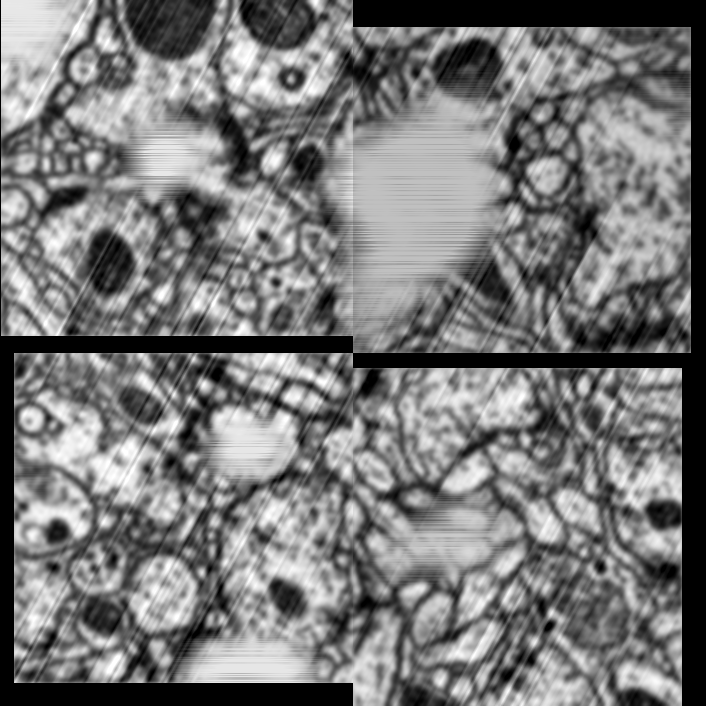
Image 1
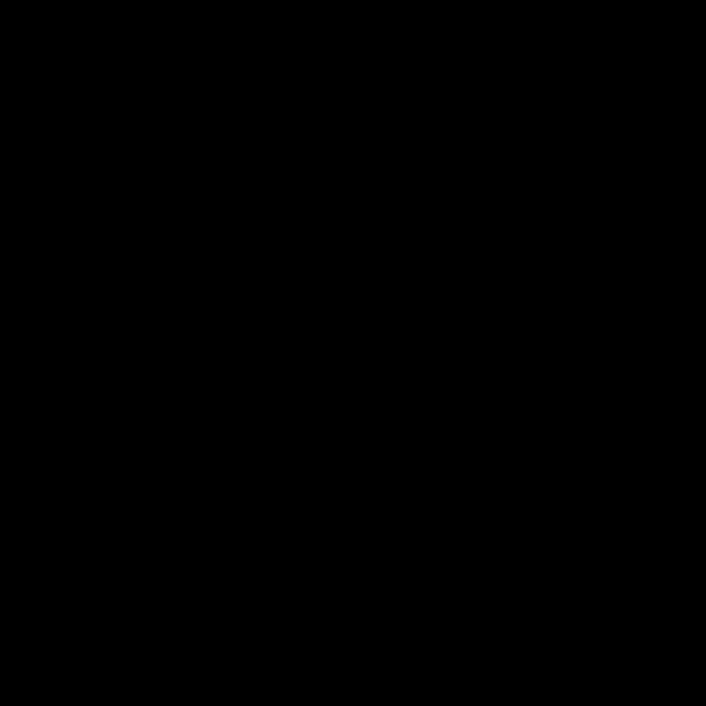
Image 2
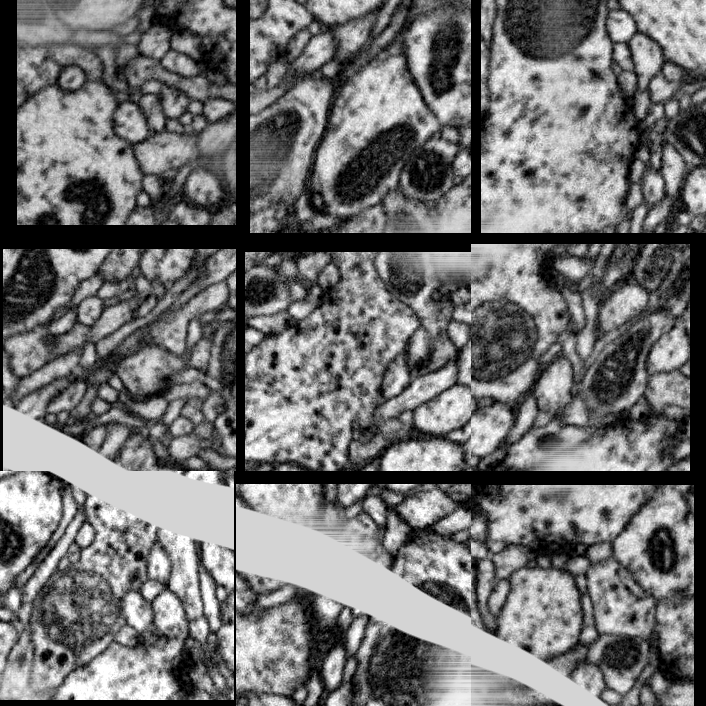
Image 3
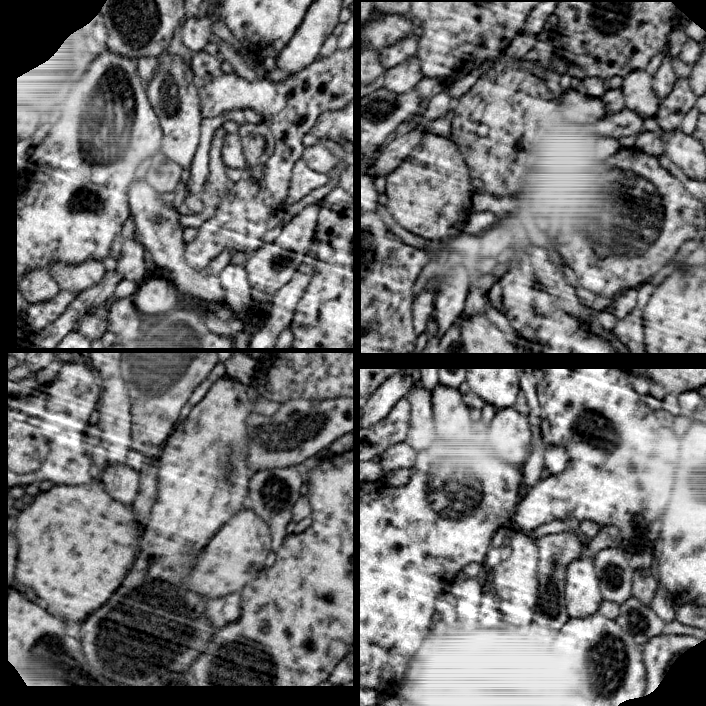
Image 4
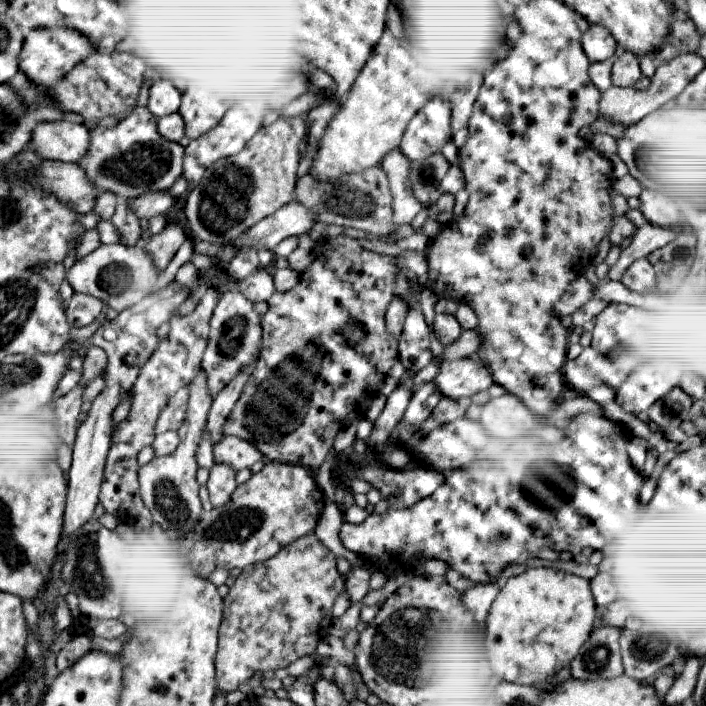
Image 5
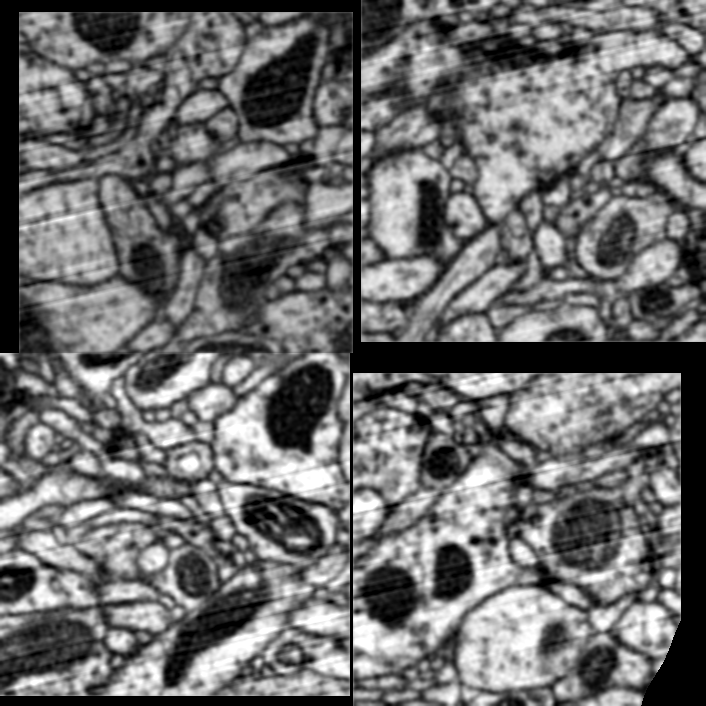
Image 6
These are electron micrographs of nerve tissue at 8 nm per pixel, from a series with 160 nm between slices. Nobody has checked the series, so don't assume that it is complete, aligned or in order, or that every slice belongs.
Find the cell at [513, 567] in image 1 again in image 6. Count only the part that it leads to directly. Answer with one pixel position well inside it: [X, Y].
[666, 484]

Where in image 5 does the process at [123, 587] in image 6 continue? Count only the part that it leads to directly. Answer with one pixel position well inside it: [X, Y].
[223, 403]

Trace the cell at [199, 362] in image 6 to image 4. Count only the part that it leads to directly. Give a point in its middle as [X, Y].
[174, 98]

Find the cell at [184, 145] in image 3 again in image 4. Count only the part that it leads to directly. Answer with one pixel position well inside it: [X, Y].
[79, 278]

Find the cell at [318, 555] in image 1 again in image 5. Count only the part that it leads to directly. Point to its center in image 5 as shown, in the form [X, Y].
[419, 653]

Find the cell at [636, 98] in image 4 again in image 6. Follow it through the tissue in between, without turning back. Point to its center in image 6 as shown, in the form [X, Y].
[674, 519]

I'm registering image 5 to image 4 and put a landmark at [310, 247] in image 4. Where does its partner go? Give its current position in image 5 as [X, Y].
[237, 375]

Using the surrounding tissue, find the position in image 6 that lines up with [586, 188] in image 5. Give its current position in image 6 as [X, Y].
[476, 148]

